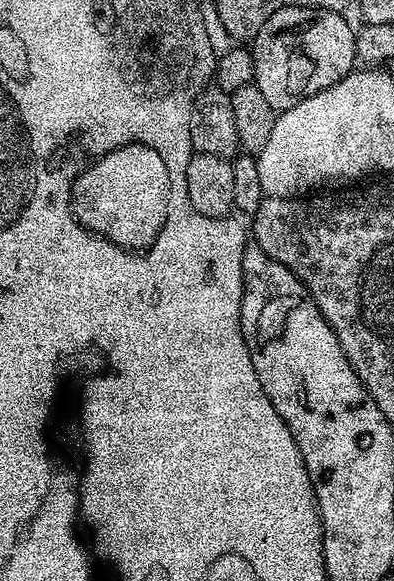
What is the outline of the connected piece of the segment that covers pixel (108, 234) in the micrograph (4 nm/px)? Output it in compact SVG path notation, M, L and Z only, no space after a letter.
M123 145L119 149L115 149L111 153L105 154L88 164L80 173L78 179L71 184L71 213L75 216L76 222L82 225L84 230L96 235L105 241L112 241L114 245L119 245L122 249L128 251L142 251L147 249L156 239L159 233L163 232L163 224L167 218L167 210L171 208L171 176L167 170L167 159L162 157L155 149L151 149L148 145Z

